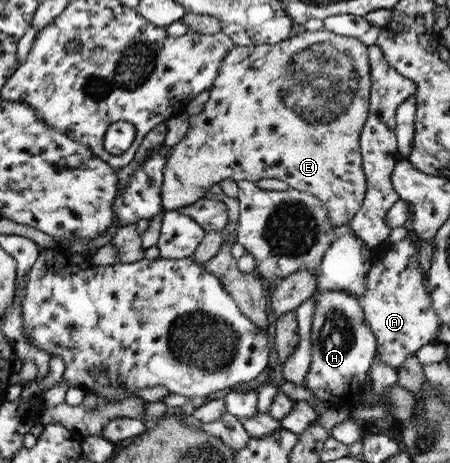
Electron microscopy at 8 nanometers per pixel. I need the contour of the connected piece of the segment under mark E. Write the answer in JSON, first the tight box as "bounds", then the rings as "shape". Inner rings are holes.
{"bounds":[160,28,371,226],"shape":[[[320,28],[316,32],[307,32],[300,29],[291,37],[274,45],[247,45],[233,47],[228,50],[218,68],[218,73],[211,87],[208,89],[208,100],[204,103],[200,113],[188,116],[188,129],[184,137],[175,146],[172,146],[166,159],[166,164],[162,169],[163,179],[160,187],[163,210],[165,212],[177,210],[182,205],[188,206],[188,204],[196,202],[196,200],[204,196],[212,184],[218,184],[224,179],[234,180],[236,183],[240,180],[255,183],[260,179],[276,179],[284,182],[284,184],[288,184],[289,188],[306,194],[312,194],[314,198],[318,198],[318,202],[329,213],[328,222],[332,226],[347,224],[352,216],[354,216],[356,210],[360,208],[366,190],[361,165],[361,154],[359,152],[359,133],[367,117],[371,85],[369,80],[368,52],[366,52],[366,49],[367,47],[364,44],[361,44],[354,38],[335,36]]]}

